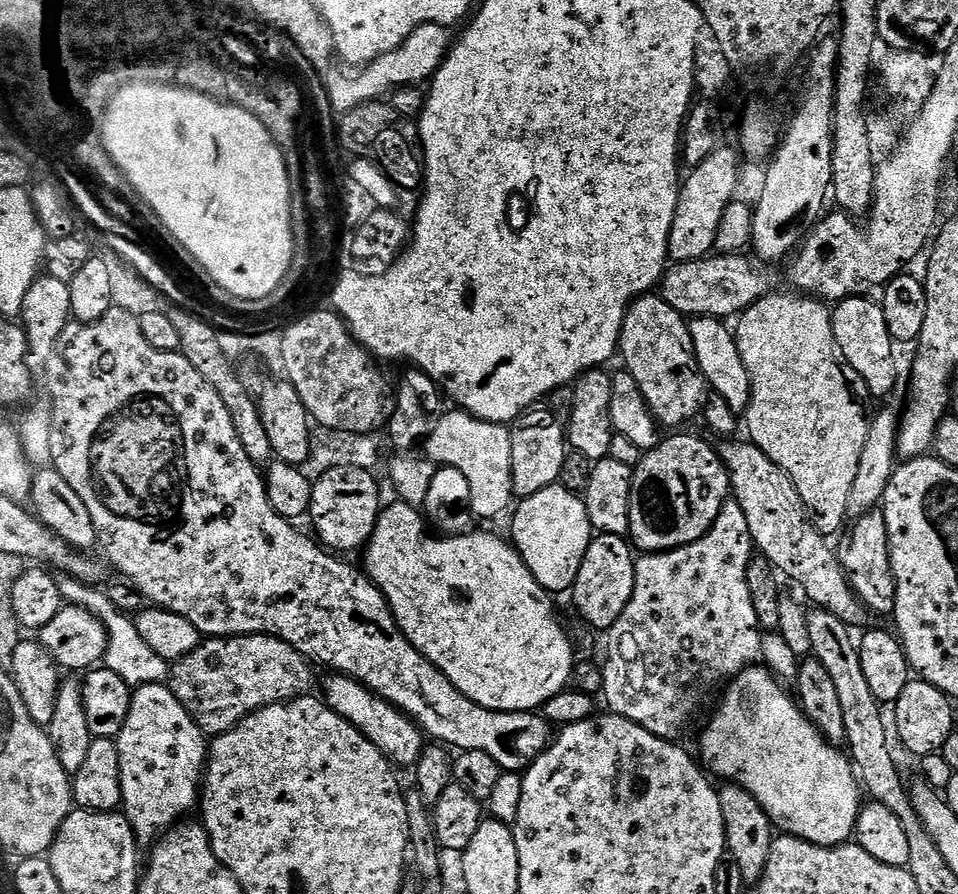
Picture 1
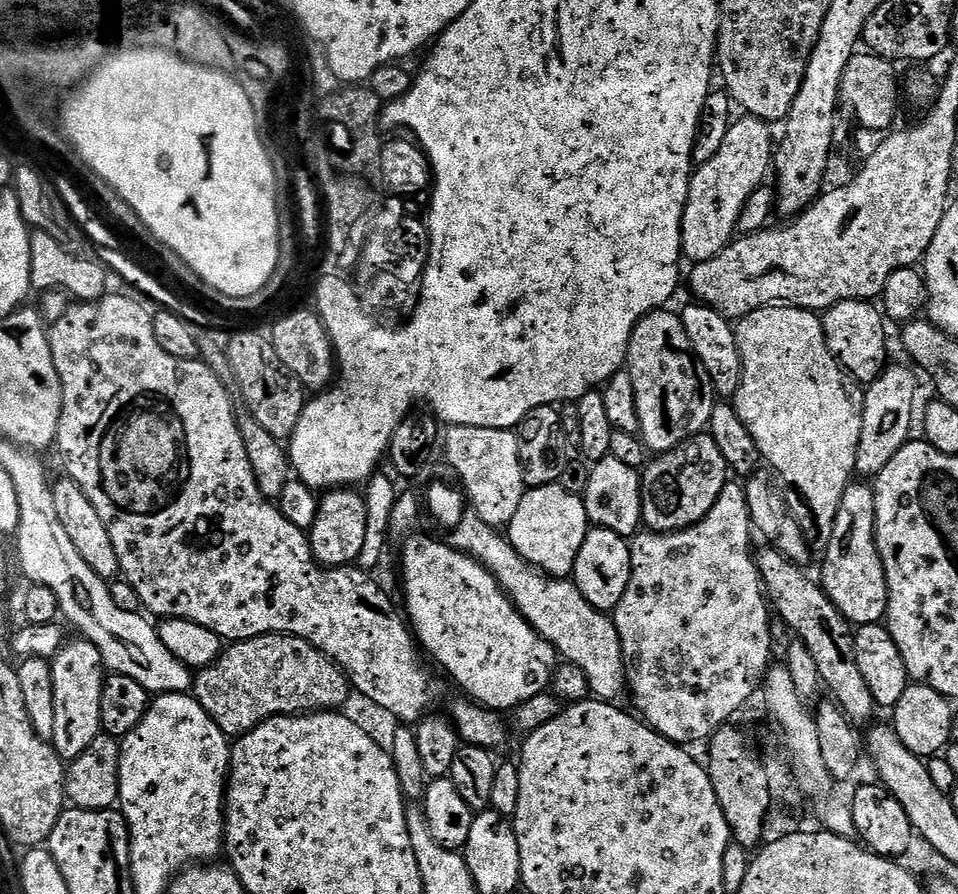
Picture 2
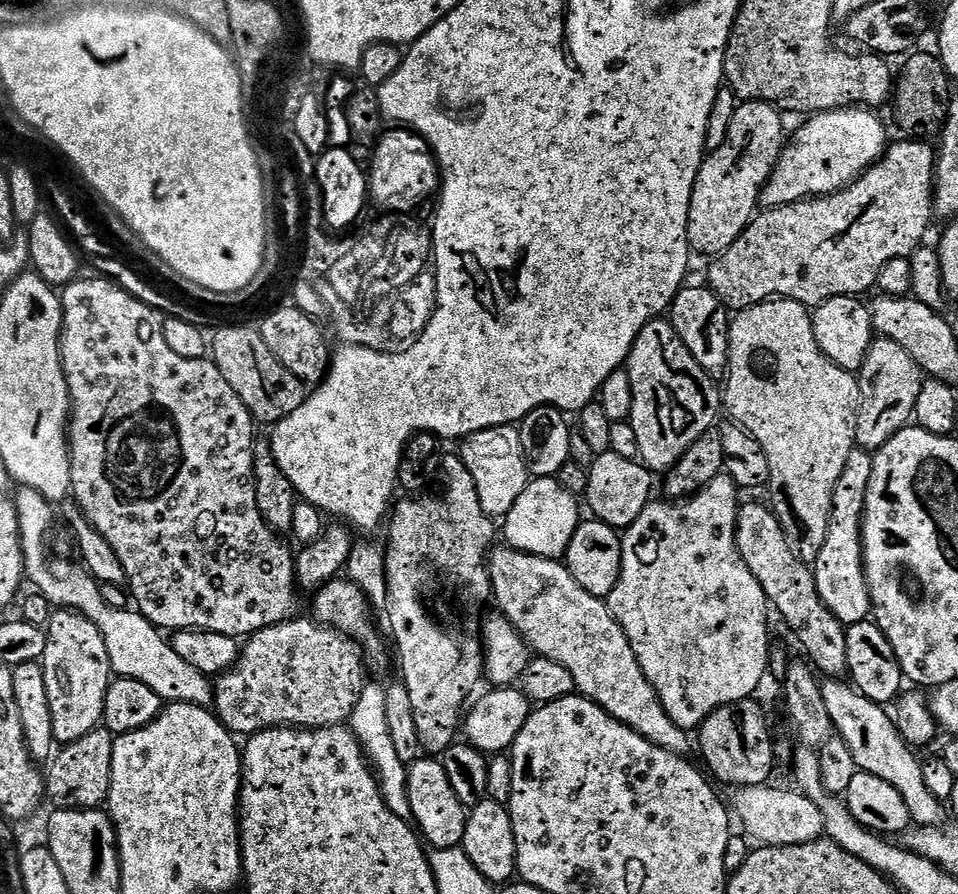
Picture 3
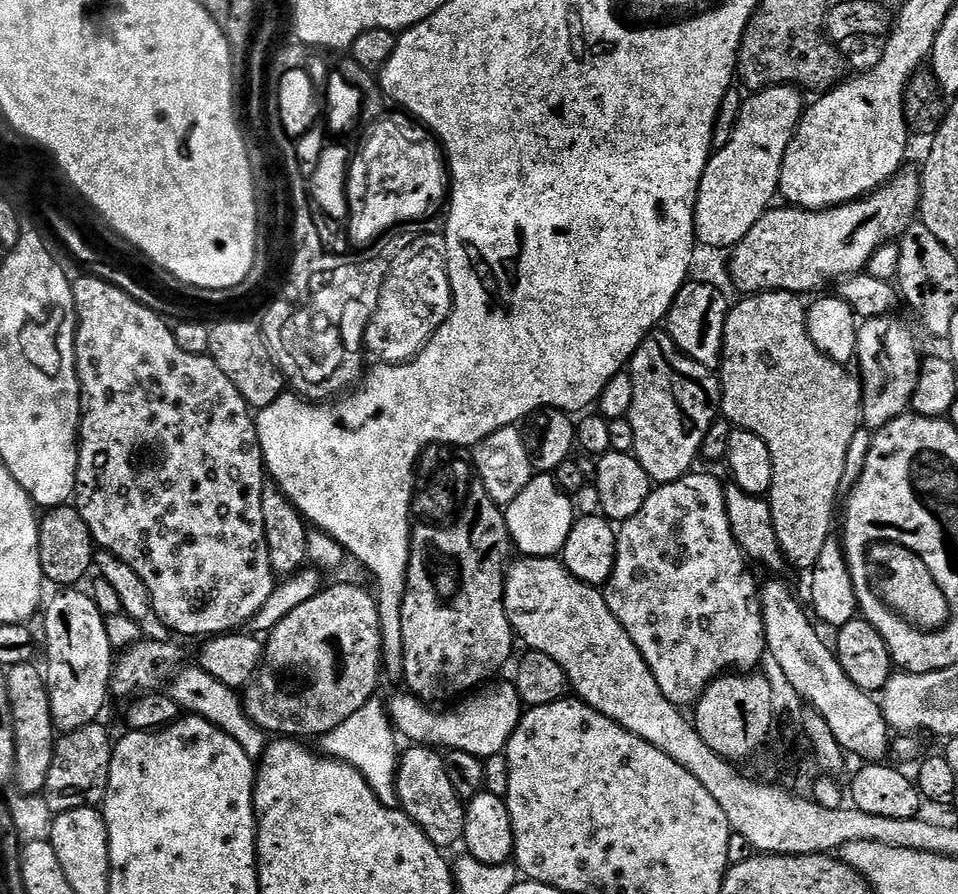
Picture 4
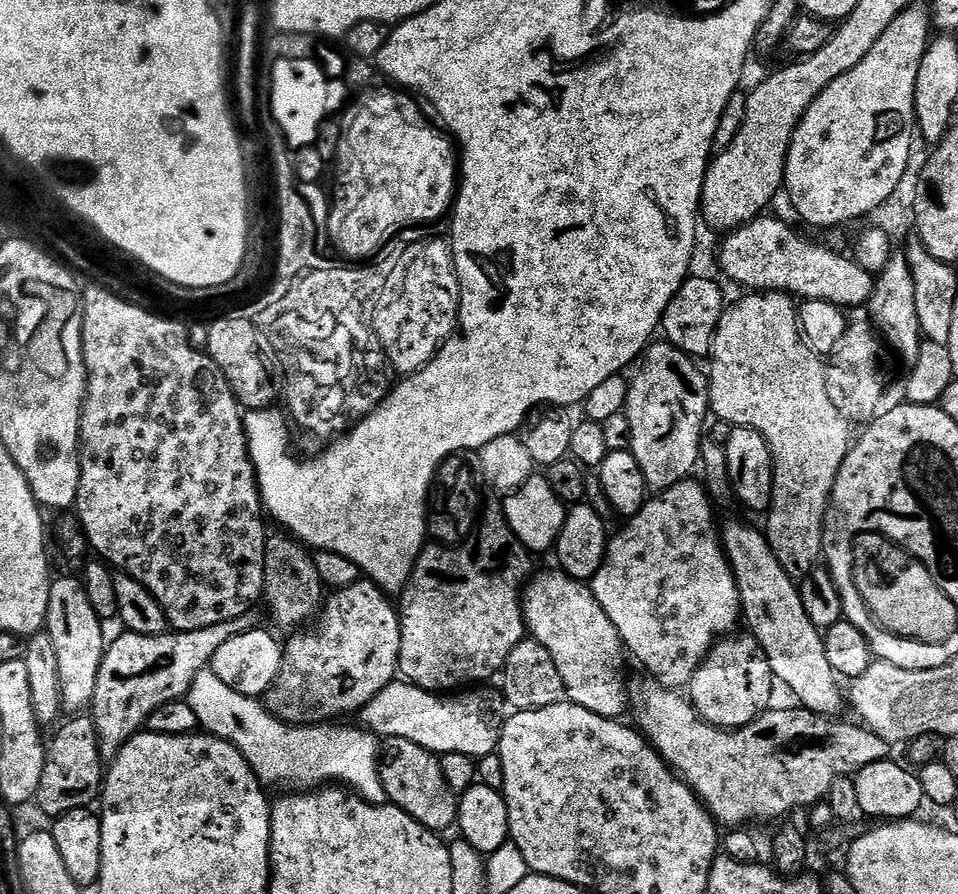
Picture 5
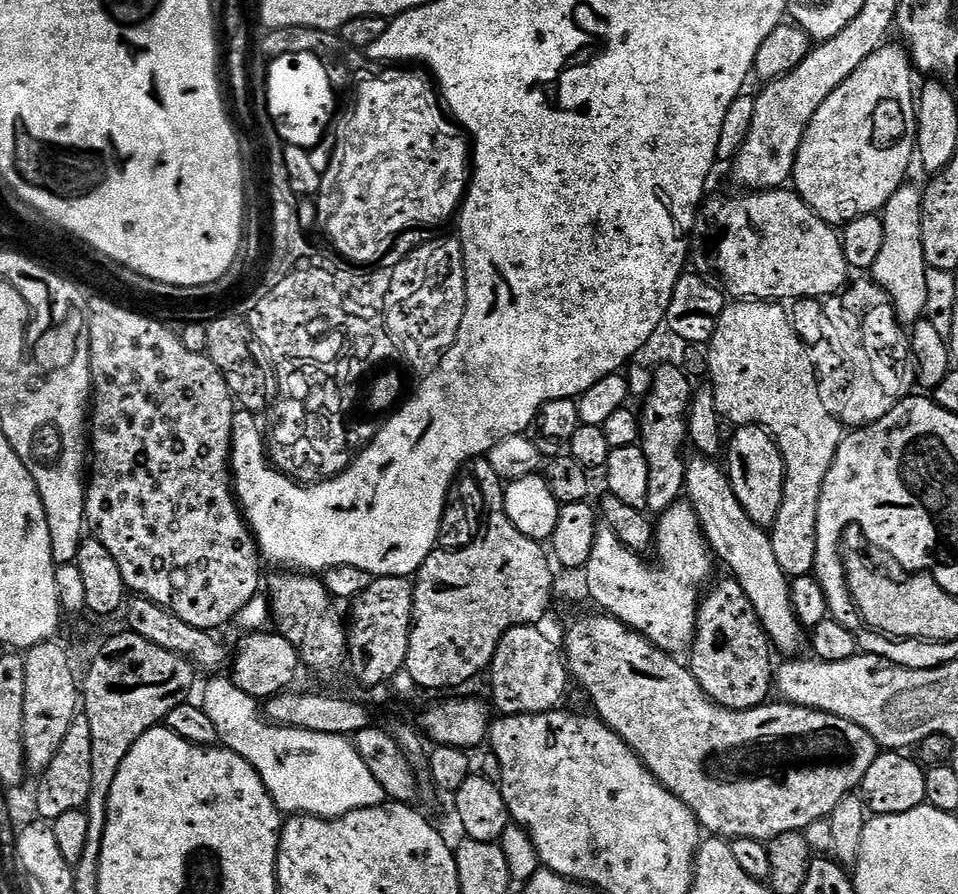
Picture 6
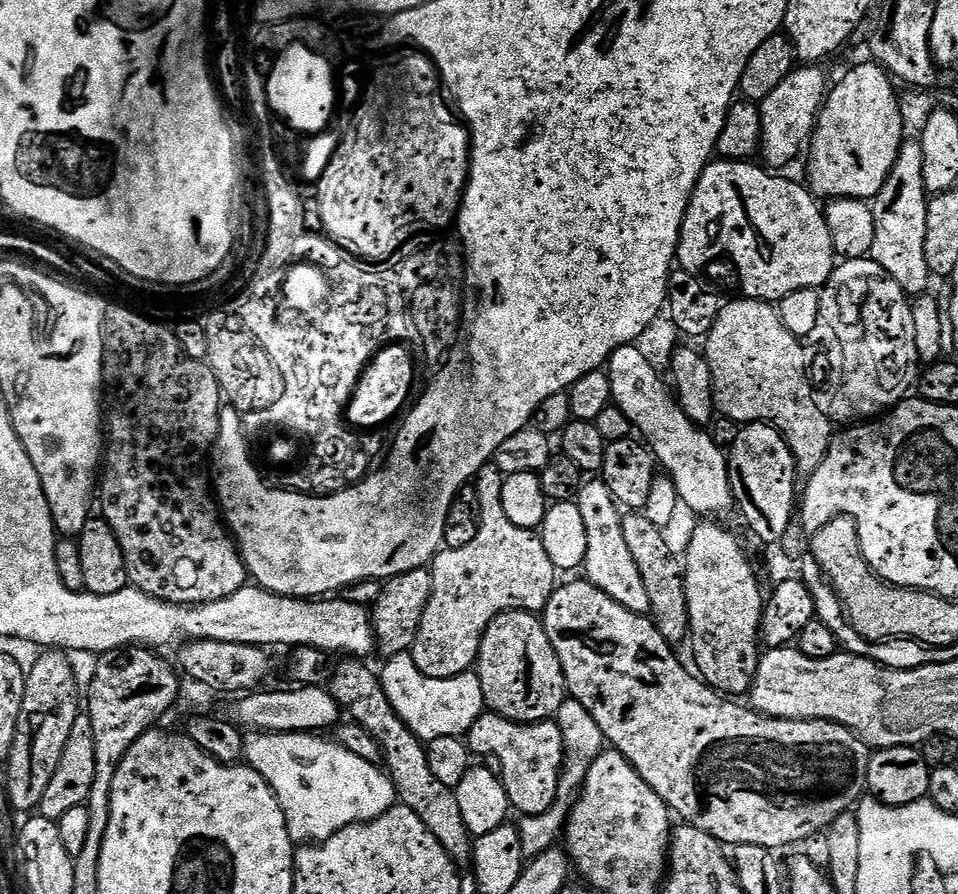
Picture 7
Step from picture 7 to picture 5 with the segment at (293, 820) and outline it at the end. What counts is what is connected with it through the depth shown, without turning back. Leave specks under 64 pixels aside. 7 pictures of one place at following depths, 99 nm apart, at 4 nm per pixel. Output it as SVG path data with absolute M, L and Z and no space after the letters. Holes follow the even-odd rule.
M211 667L203 668L194 678L194 686L190 686L186 697L194 714L198 714L200 728L207 735L217 736L223 740L231 740L246 758L246 762L254 770L260 783L265 786L271 784L285 784L288 790L315 790L321 786L347 786L355 795L360 796L370 804L383 804L386 797L382 778L380 777L381 745L377 737L363 727L343 728L343 723L329 722L327 724L313 724L311 726L289 726L276 716L271 716L263 703L255 696L238 694L238 690L230 690L226 682L214 674Z

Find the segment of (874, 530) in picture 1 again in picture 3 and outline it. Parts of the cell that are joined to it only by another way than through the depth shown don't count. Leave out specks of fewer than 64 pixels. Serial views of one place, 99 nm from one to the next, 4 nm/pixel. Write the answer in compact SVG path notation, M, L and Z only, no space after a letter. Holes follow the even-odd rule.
M852 448L835 484L826 542L822 542L822 550L818 550L818 558L812 568L822 602L826 602L830 614L834 614L834 618L838 618L845 626L872 616L872 590L864 572L864 508L866 490L869 489L870 475L873 474L872 457L865 448Z

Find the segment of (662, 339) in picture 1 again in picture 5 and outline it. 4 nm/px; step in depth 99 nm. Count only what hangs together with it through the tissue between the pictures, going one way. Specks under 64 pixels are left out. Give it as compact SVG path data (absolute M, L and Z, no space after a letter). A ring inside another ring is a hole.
M667 342L649 343L642 353L642 359L635 369L636 377L631 377L628 390L628 404L625 414L630 418L630 449L632 457L642 466L644 481L653 493L659 494L670 486L681 484L693 475L692 470L699 465L700 443L704 439L702 428L709 419L711 404L709 402L709 377L695 365L693 357L679 352L674 345Z

